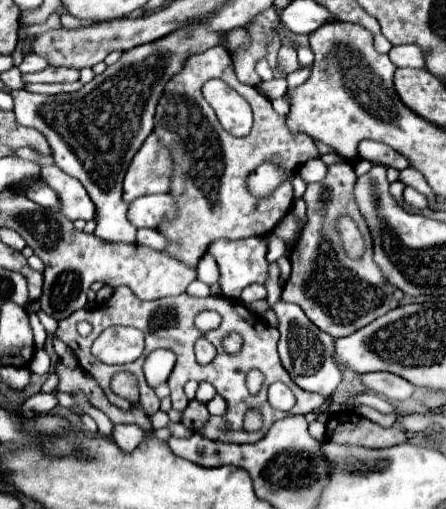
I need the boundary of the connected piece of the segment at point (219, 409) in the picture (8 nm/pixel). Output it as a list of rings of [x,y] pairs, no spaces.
[[[216,394],[216,396],[208,402],[208,410],[210,410],[210,414],[214,414],[214,416],[224,416],[224,414],[226,414],[226,400]]]

